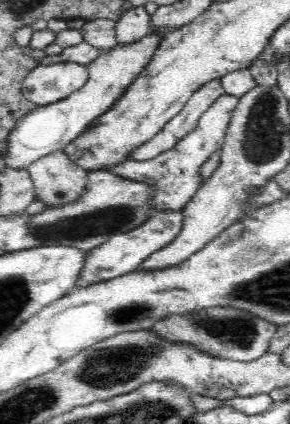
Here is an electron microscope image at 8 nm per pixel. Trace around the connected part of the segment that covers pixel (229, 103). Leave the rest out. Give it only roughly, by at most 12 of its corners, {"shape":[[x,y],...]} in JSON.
{"shape":[[222,94],[173,148],[110,170],[150,184],[157,211],[184,208],[222,147],[236,96]]}

